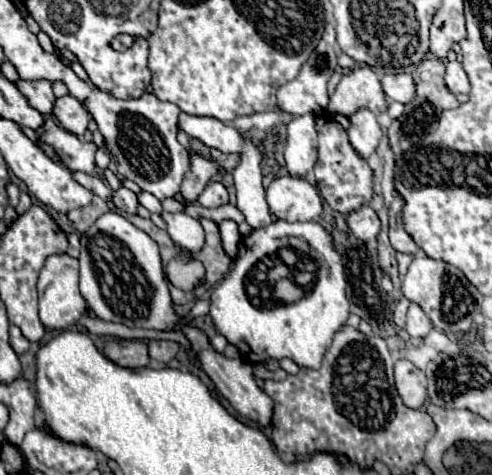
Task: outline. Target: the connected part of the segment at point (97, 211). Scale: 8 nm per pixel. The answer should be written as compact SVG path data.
M94 197L90 205L86 205L82 209L74 209L72 213L68 213L68 225L72 229L76 229L78 233L84 233L106 211L110 211L106 201L100 199L100 197Z

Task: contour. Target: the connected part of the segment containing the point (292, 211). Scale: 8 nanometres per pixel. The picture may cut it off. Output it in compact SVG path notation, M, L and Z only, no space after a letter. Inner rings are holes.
M278 177L266 189L270 213L284 221L314 221L322 213L322 201L314 185L302 177Z

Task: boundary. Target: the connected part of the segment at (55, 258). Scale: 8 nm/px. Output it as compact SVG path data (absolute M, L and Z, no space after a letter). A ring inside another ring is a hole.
M54 253L46 259L40 281L38 281L38 297L40 297L40 319L50 329L68 329L72 327L82 313L86 313L88 305L78 291L78 259L62 253Z

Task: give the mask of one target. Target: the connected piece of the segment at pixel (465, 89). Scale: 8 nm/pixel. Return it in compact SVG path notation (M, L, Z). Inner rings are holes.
M458 61L448 63L444 81L446 81L448 89L450 89L454 95L458 95L458 93L470 93L470 81L468 81L468 75L466 75L462 63L458 63Z

